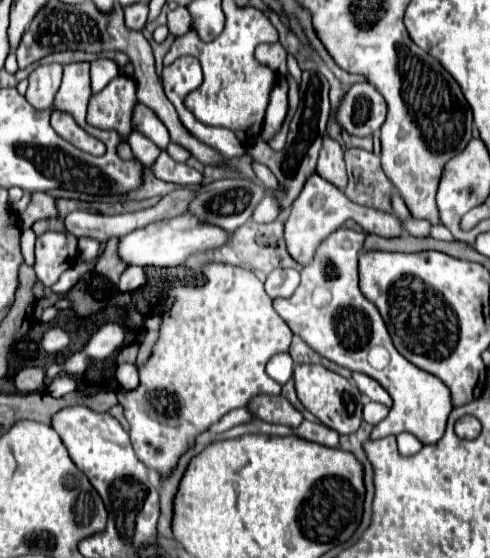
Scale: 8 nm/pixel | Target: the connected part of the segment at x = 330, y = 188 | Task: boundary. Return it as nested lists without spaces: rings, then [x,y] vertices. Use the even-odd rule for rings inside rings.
[[[316,172],[306,180],[300,196],[294,200],[292,204],[292,212],[286,220],[286,246],[292,258],[296,258],[302,264],[308,264],[314,258],[316,248],[338,228],[344,226],[346,220],[354,220],[356,224],[362,226],[364,232],[368,234],[378,234],[384,238],[392,238],[392,236],[400,236],[400,222],[396,220],[396,216],[374,210],[374,208],[366,208],[360,204],[350,202],[344,192],[340,188],[336,188],[334,184],[330,184],[328,180],[324,180],[322,176],[318,176]]]

